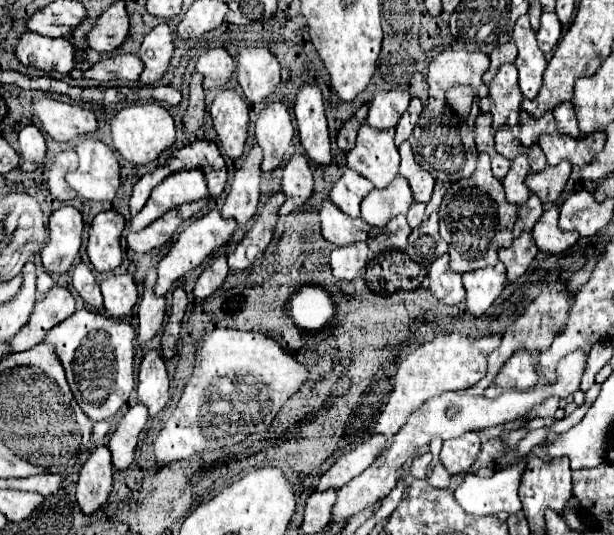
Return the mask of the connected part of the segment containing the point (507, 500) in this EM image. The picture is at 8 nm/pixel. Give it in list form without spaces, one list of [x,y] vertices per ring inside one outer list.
[[[524,457],[520,462],[498,470],[492,478],[468,474],[468,478],[464,478],[464,482],[456,488],[454,498],[468,514],[474,516],[498,514],[502,510],[508,514],[516,514],[520,508],[518,486],[526,463],[527,458]]]

